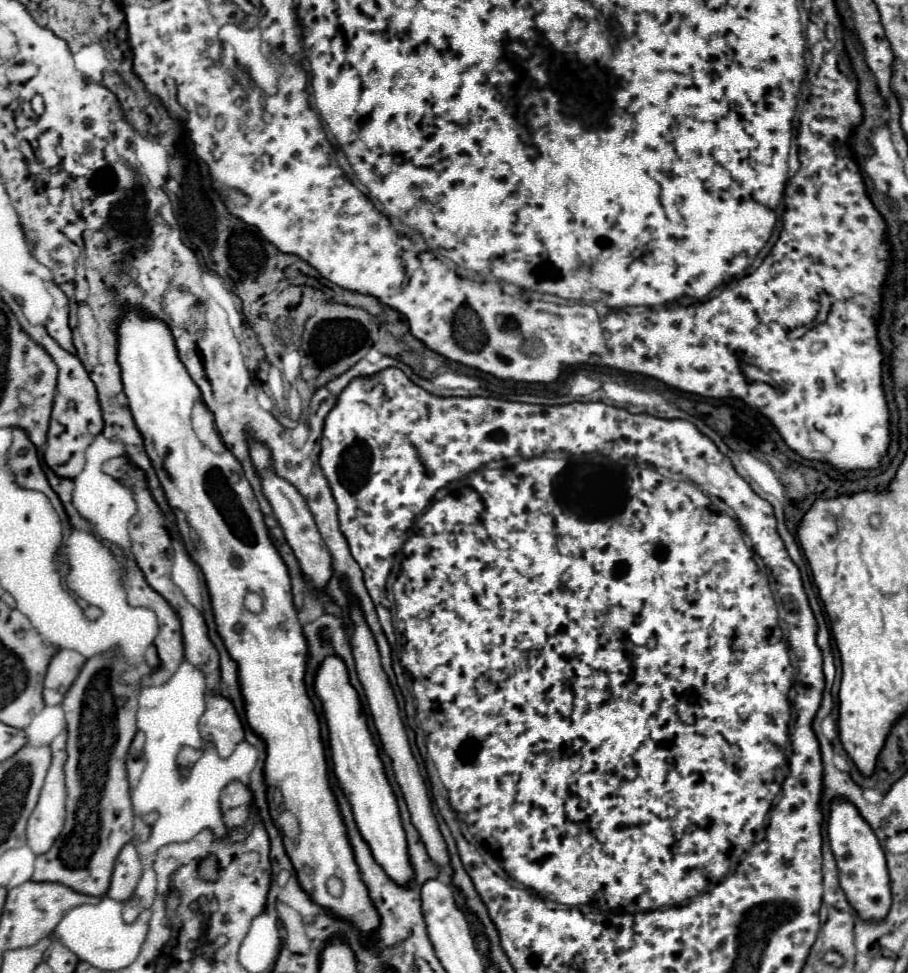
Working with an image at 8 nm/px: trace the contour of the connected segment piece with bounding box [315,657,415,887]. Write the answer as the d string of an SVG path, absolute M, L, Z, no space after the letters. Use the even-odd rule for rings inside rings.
M327 657L315 677L315 693L323 701L323 711L329 727L329 747L333 757L333 769L337 781L351 803L361 837L367 841L375 861L387 871L387 877L399 887L411 883L411 861L407 853L405 829L399 817L399 805L395 793L385 777L383 763L379 759L379 749L367 729L367 721L357 697L357 691L349 683L347 667L339 657Z

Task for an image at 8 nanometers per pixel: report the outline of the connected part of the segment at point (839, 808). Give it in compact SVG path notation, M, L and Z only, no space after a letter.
M837 799L831 807L827 835L831 835L831 851L839 869L839 885L847 895L849 905L863 921L883 921L891 909L891 887L885 851L879 845L869 823L845 799Z

